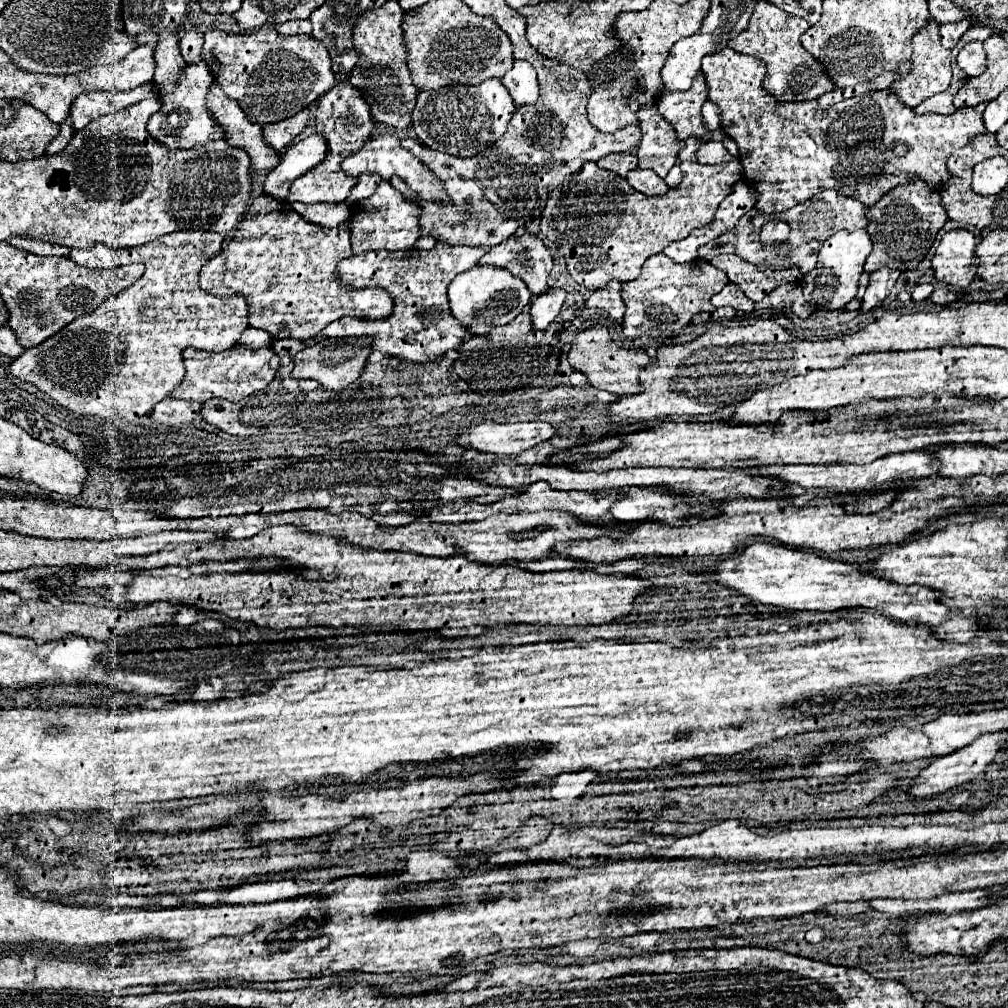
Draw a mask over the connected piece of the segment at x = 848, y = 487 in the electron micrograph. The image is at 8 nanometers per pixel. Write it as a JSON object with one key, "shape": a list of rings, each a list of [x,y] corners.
{"shape":[[[932,449],[924,451],[910,451],[910,453],[896,453],[896,455],[886,455],[882,459],[876,459],[866,465],[844,465],[844,463],[832,463],[832,465],[758,465],[758,467],[748,467],[752,475],[760,477],[776,477],[792,485],[800,485],[804,489],[814,489],[814,487],[826,487],[834,491],[856,491],[856,489],[870,489],[878,487],[882,483],[898,483],[898,481],[910,481],[910,479],[922,479],[930,477],[938,471],[938,459],[934,457]]]}

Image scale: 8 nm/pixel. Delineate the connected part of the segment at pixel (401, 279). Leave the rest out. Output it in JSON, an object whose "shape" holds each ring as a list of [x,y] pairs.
{"shape":[[[436,243],[430,251],[372,251],[342,259],[336,267],[342,285],[352,287],[352,283],[378,283],[378,287],[384,287],[392,295],[394,311],[386,319],[342,317],[324,327],[324,331],[320,331],[308,343],[320,341],[322,337],[372,335],[374,351],[384,351],[392,357],[412,363],[434,361],[448,349],[458,349],[470,337],[470,333],[450,315],[448,285],[458,273],[474,267],[486,251],[488,247]]]}

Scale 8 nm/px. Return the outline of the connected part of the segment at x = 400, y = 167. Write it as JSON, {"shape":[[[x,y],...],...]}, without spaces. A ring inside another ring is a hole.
{"shape":[[[382,131],[380,135],[368,139],[366,145],[364,145],[358,153],[346,157],[344,163],[342,163],[342,169],[344,169],[348,175],[352,175],[352,177],[358,177],[358,175],[362,175],[362,173],[380,173],[382,179],[386,179],[386,181],[392,177],[392,173],[396,173],[396,175],[400,175],[400,177],[406,181],[406,185],[408,185],[412,191],[416,191],[416,193],[420,195],[420,199],[446,201],[444,185],[438,183],[436,175],[430,173],[418,159],[414,159],[414,155],[412,155],[410,151],[402,149],[400,139],[398,139],[396,135],[386,133],[386,131]]]}

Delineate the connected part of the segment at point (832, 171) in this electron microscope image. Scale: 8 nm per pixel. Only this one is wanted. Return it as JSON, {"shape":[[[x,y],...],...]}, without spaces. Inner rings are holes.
{"shape":[[[728,47],[720,53],[706,55],[702,59],[702,71],[706,73],[706,81],[710,87],[708,99],[720,109],[720,123],[724,133],[740,147],[740,163],[744,167],[742,181],[746,181],[758,193],[756,209],[760,209],[764,215],[782,213],[798,203],[812,199],[818,191],[824,189],[836,189],[842,195],[858,199],[866,207],[878,203],[878,199],[896,185],[904,185],[914,179],[922,179],[934,189],[940,189],[950,179],[950,173],[946,169],[948,157],[966,143],[970,143],[974,135],[986,131],[982,121],[982,113],[986,107],[984,103],[958,109],[954,115],[916,115],[910,107],[902,105],[890,89],[840,101],[836,105],[830,105],[826,111],[822,111],[816,101],[778,103],[762,89],[766,65],[756,57],[734,53]],[[898,139],[906,141],[908,145],[908,153],[904,157],[896,157],[892,151],[894,141]]]}

